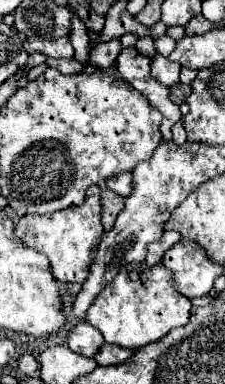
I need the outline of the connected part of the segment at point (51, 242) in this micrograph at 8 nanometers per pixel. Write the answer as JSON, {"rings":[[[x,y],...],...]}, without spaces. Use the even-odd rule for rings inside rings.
{"rings":[[[94,185],[86,191],[86,201],[80,207],[62,209],[50,215],[24,215],[16,223],[16,237],[28,247],[44,253],[50,259],[52,275],[60,283],[84,283],[90,273],[94,251],[102,239],[104,227],[100,223],[100,187]]]}

